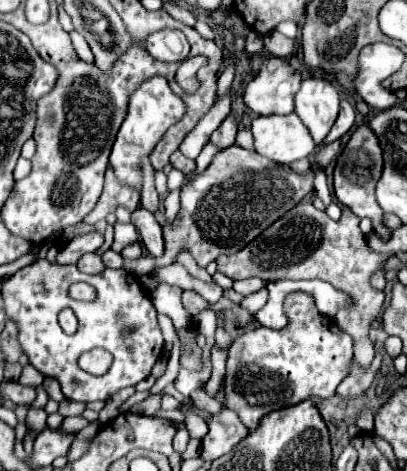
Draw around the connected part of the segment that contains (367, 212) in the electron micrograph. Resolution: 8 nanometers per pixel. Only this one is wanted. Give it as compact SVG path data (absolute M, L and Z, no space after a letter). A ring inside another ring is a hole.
M361 125L349 139L349 143L343 147L343 153L337 157L335 165L335 197L341 205L349 207L357 217L369 217L373 221L373 229L379 231L379 235L387 235L387 229L381 225L383 211L375 199L375 185L379 181L379 175L383 171L383 157L379 141L375 139L375 133Z

